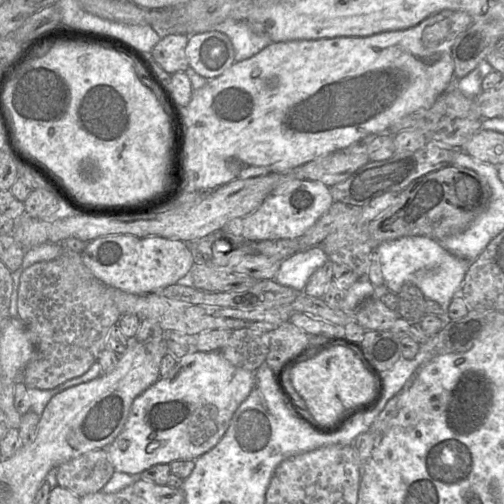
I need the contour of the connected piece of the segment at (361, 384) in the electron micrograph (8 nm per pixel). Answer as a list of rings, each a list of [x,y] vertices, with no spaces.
[[[334,346],[298,364],[285,379],[285,384],[296,397],[302,399],[321,426],[334,429],[349,415],[377,402],[382,381],[379,371],[370,365],[362,352],[355,352],[345,346]]]

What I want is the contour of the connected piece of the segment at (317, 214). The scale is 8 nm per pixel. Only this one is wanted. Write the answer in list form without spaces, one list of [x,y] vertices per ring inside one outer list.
[[[292,177],[279,184],[252,213],[229,221],[221,230],[224,236],[243,237],[247,241],[292,239],[303,235],[316,221],[327,212],[334,199],[330,187],[320,181]]]

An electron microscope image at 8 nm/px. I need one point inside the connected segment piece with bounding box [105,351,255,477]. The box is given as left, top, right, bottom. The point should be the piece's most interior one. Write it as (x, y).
(181, 416)

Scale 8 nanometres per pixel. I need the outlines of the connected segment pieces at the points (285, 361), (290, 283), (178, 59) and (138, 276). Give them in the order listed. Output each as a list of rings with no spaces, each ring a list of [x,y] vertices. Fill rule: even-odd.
[[[287,321],[269,331],[269,349],[265,364],[281,382],[287,370],[297,360],[323,343],[318,338],[310,336]]]
[[[320,246],[306,248],[283,259],[274,279],[279,284],[303,291],[312,273],[328,260]]]
[[[170,34],[162,38],[153,48],[152,57],[168,74],[186,72],[189,69],[189,61],[185,51],[189,36]]]
[[[114,234],[93,239],[86,244],[82,257],[85,266],[97,280],[108,287],[130,294],[154,293],[175,284],[190,271],[194,263],[184,241],[129,234]]]

